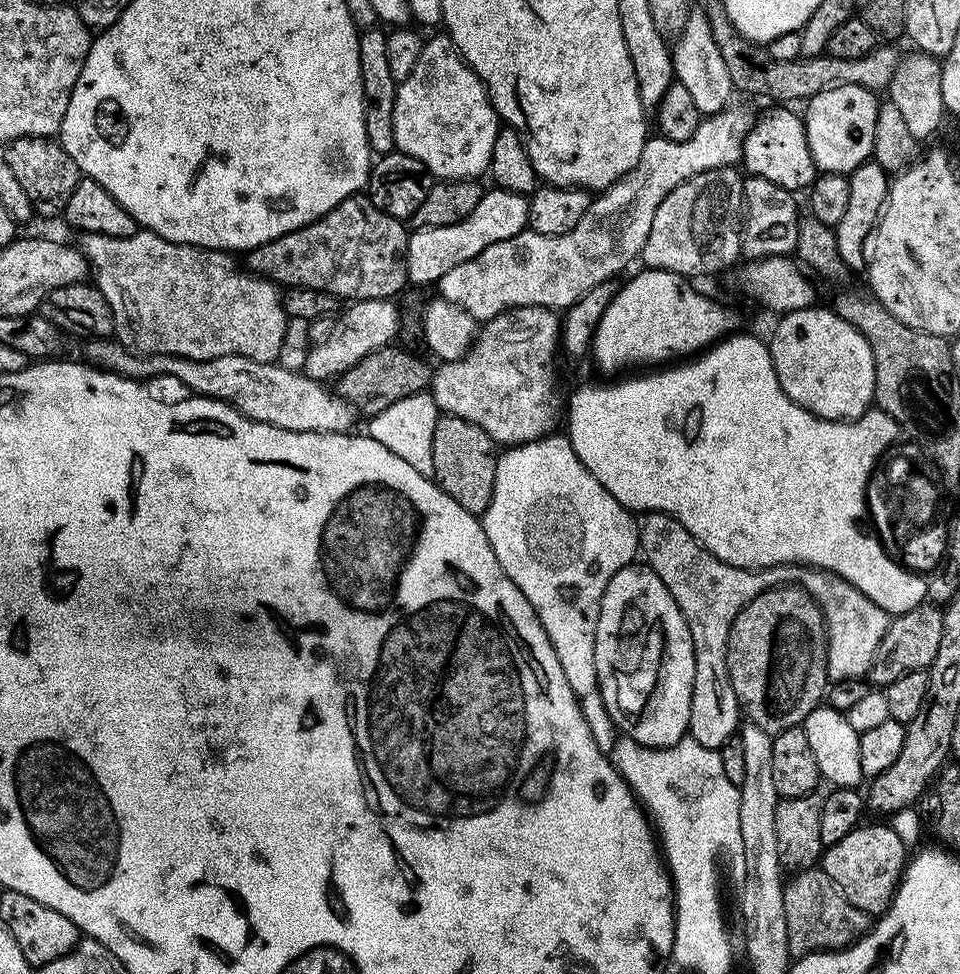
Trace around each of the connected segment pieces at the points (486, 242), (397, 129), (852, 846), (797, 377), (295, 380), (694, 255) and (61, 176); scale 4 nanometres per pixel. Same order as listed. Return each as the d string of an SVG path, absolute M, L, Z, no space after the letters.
M493 187L487 189L474 210L452 226L415 229L407 242L407 274L416 286L439 283L441 276L455 266L477 257L494 242L508 241L527 231L529 220L529 199L512 191Z
M446 34L427 37L418 63L410 70L410 78L399 81L394 98L394 138L396 148L413 156L432 173L437 181L475 180L488 172L494 150L494 138L500 133L502 121L488 97L488 89L478 74L460 56L452 40Z
M861 823L842 842L827 845L822 852L822 869L842 890L845 898L867 914L883 914L892 905L892 895L906 863L906 843L887 824Z
M821 306L785 312L770 339L774 370L794 403L824 420L856 420L873 407L874 354L866 338L835 311Z
M96 338L91 341L88 348L87 359L97 368L103 368L109 372L117 372L119 376L129 376L132 380L148 382L151 376L173 376L181 380L188 387L189 393L197 396L209 396L215 400L226 402L234 406L246 418L257 420L270 426L278 426L282 430L294 430L295 432L348 432L351 424L358 419L358 413L335 391L327 392L325 385L319 380L312 380L303 371L291 372L283 368L283 363L254 362L245 356L223 356L213 360L187 360L181 356L150 356L140 355L125 348L123 344L112 338Z
M735 167L715 168L682 182L682 186L666 194L658 214L654 214L642 253L647 267L697 278L724 272L741 259L745 177L736 171Z
M23 136L11 141L2 152L2 158L14 170L14 178L22 185L22 190L32 199L35 215L59 217L66 210L66 202L70 202L70 194L74 194L74 186L82 179L79 166L66 154L59 139L46 136Z

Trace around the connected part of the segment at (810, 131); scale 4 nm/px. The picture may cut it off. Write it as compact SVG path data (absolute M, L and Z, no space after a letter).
M838 86L813 96L805 108L808 109L803 109L802 119L806 138L821 173L851 174L858 166L873 159L874 130L880 109L877 93L862 86Z

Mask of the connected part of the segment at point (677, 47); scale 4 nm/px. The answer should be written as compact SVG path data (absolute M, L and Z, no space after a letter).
M689 11L686 30L682 30L680 39L671 45L672 71L675 79L694 97L694 106L705 117L714 116L717 112L729 107L734 89L730 82L730 70L726 70L726 62L718 50L718 42L714 42L712 24L703 11Z

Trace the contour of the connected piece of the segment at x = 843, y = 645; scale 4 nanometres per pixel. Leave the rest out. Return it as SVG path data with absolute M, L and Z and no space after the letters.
M650 512L643 517L639 525L640 547L643 563L662 578L662 586L670 590L686 626L690 630L690 638L694 646L694 686L692 687L692 697L690 698L690 722L688 723L687 735L691 739L702 742L702 746L719 750L727 740L733 739L737 735L742 723L742 713L740 703L734 694L734 686L730 682L728 673L728 639L730 630L734 626L734 618L745 608L750 601L758 598L771 588L787 588L795 586L810 594L814 602L820 607L820 613L824 616L824 622L828 625L828 678L829 681L838 680L858 680L867 677L872 670L874 654L882 642L882 638L888 629L890 613L882 610L882 606L874 606L862 590L858 590L850 582L846 582L841 576L836 576L832 572L827 572L821 568L809 568L802 564L779 564L776 568L739 568L730 566L726 562L719 560L710 550L706 550L672 516L665 512Z

